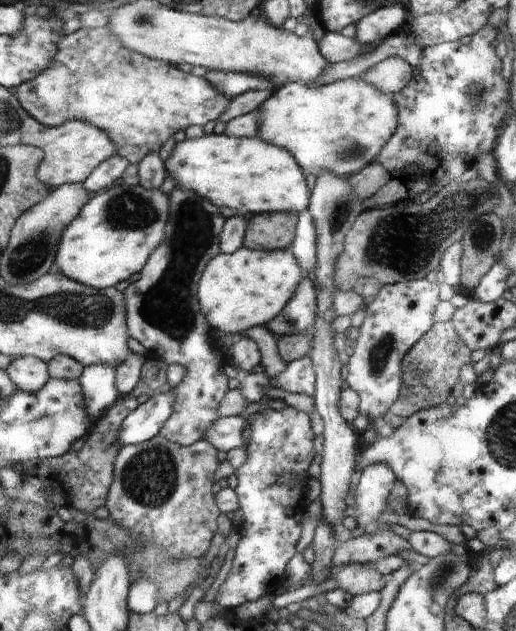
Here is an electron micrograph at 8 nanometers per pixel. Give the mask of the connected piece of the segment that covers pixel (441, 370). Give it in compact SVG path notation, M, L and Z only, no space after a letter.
M451 321L437 322L405 354L402 360L402 381L400 397L392 409L385 414L384 420L389 426L399 428L404 419L418 410L428 409L450 400L450 391L460 381L460 372L469 360L471 352L453 328Z

